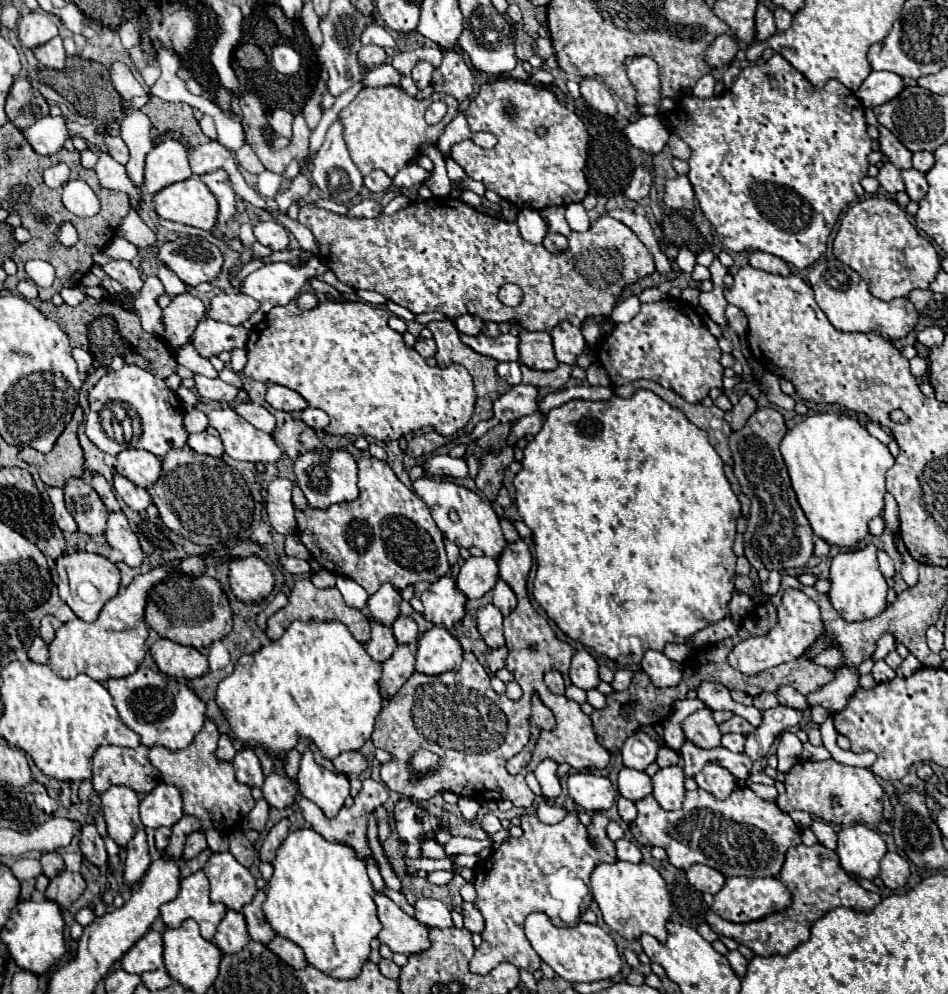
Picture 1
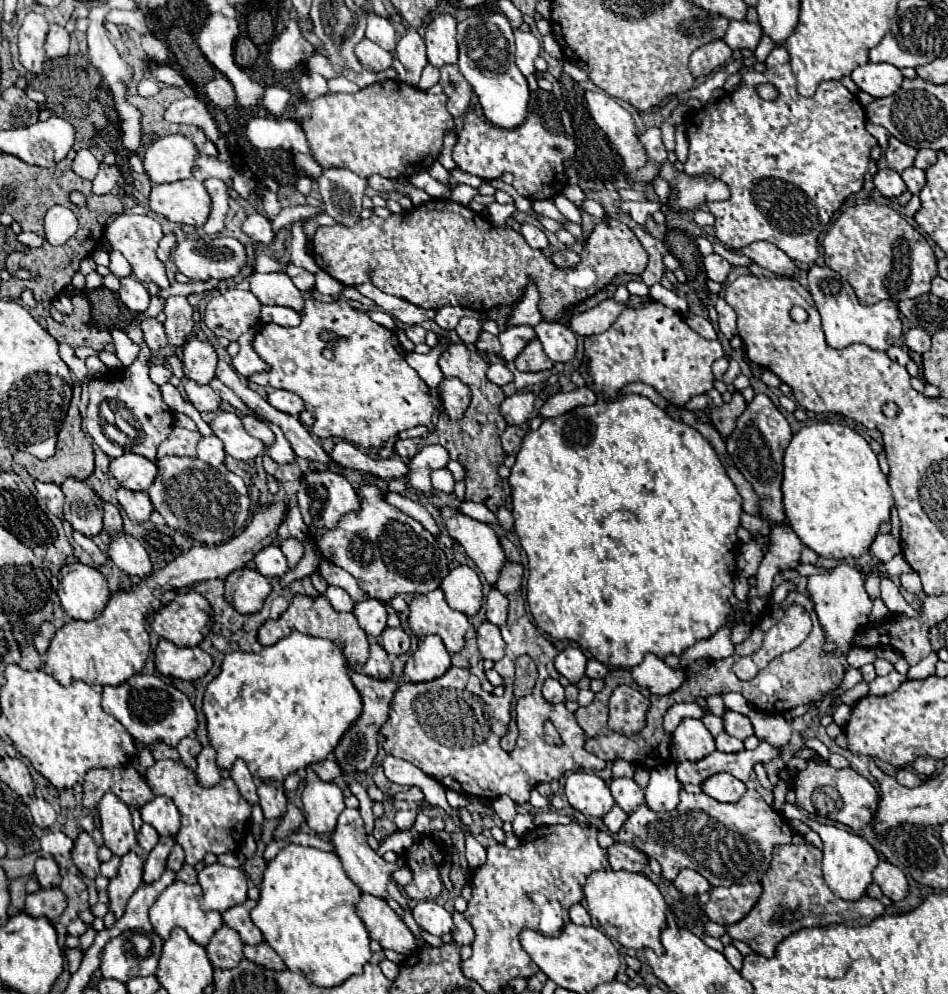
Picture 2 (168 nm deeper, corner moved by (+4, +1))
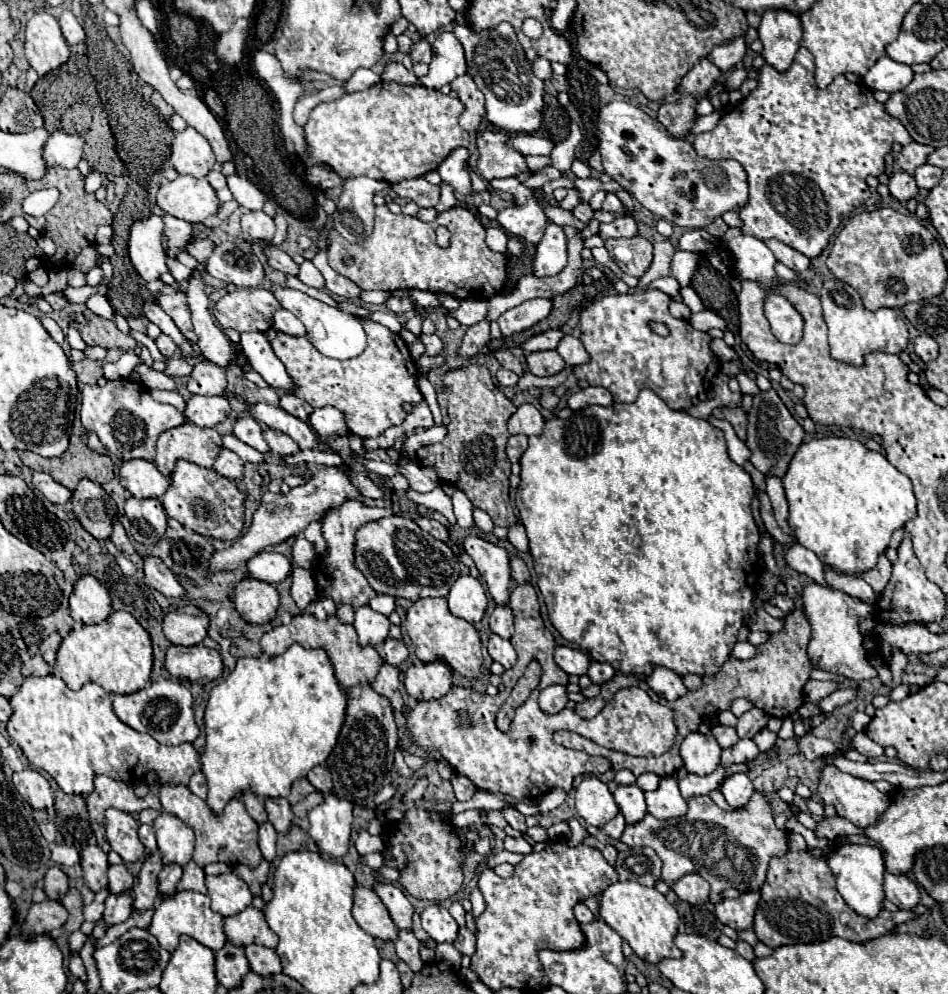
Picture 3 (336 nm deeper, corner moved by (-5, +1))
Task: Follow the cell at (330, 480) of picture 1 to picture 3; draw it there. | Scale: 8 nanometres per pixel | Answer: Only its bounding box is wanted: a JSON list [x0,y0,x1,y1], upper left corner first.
[314,498,392,608]

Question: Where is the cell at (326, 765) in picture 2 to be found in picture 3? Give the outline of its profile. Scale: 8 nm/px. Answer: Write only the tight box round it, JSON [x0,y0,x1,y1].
[308,766,332,794]

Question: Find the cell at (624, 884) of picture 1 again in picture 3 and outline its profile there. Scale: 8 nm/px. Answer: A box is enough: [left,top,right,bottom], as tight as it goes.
[598,880,682,964]

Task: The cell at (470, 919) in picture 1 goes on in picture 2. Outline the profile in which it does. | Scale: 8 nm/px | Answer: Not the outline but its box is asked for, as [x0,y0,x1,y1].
[453,912,475,946]

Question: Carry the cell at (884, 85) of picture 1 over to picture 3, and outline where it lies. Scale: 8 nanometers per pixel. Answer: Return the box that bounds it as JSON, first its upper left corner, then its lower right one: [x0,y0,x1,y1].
[864,56,912,94]

